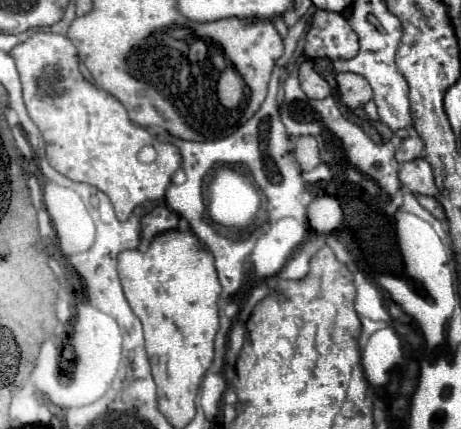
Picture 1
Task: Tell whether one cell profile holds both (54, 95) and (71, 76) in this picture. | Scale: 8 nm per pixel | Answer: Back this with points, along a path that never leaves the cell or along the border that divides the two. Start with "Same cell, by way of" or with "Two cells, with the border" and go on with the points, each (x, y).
Same cell, by way of (62, 83)

